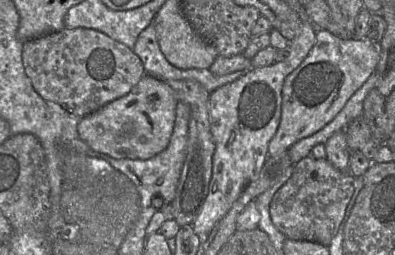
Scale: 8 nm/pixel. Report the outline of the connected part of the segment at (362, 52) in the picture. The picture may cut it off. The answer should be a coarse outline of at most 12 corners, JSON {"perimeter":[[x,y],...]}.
{"perimeter":[[317,30],[284,80],[268,155],[331,122],[376,71],[379,45]]}

